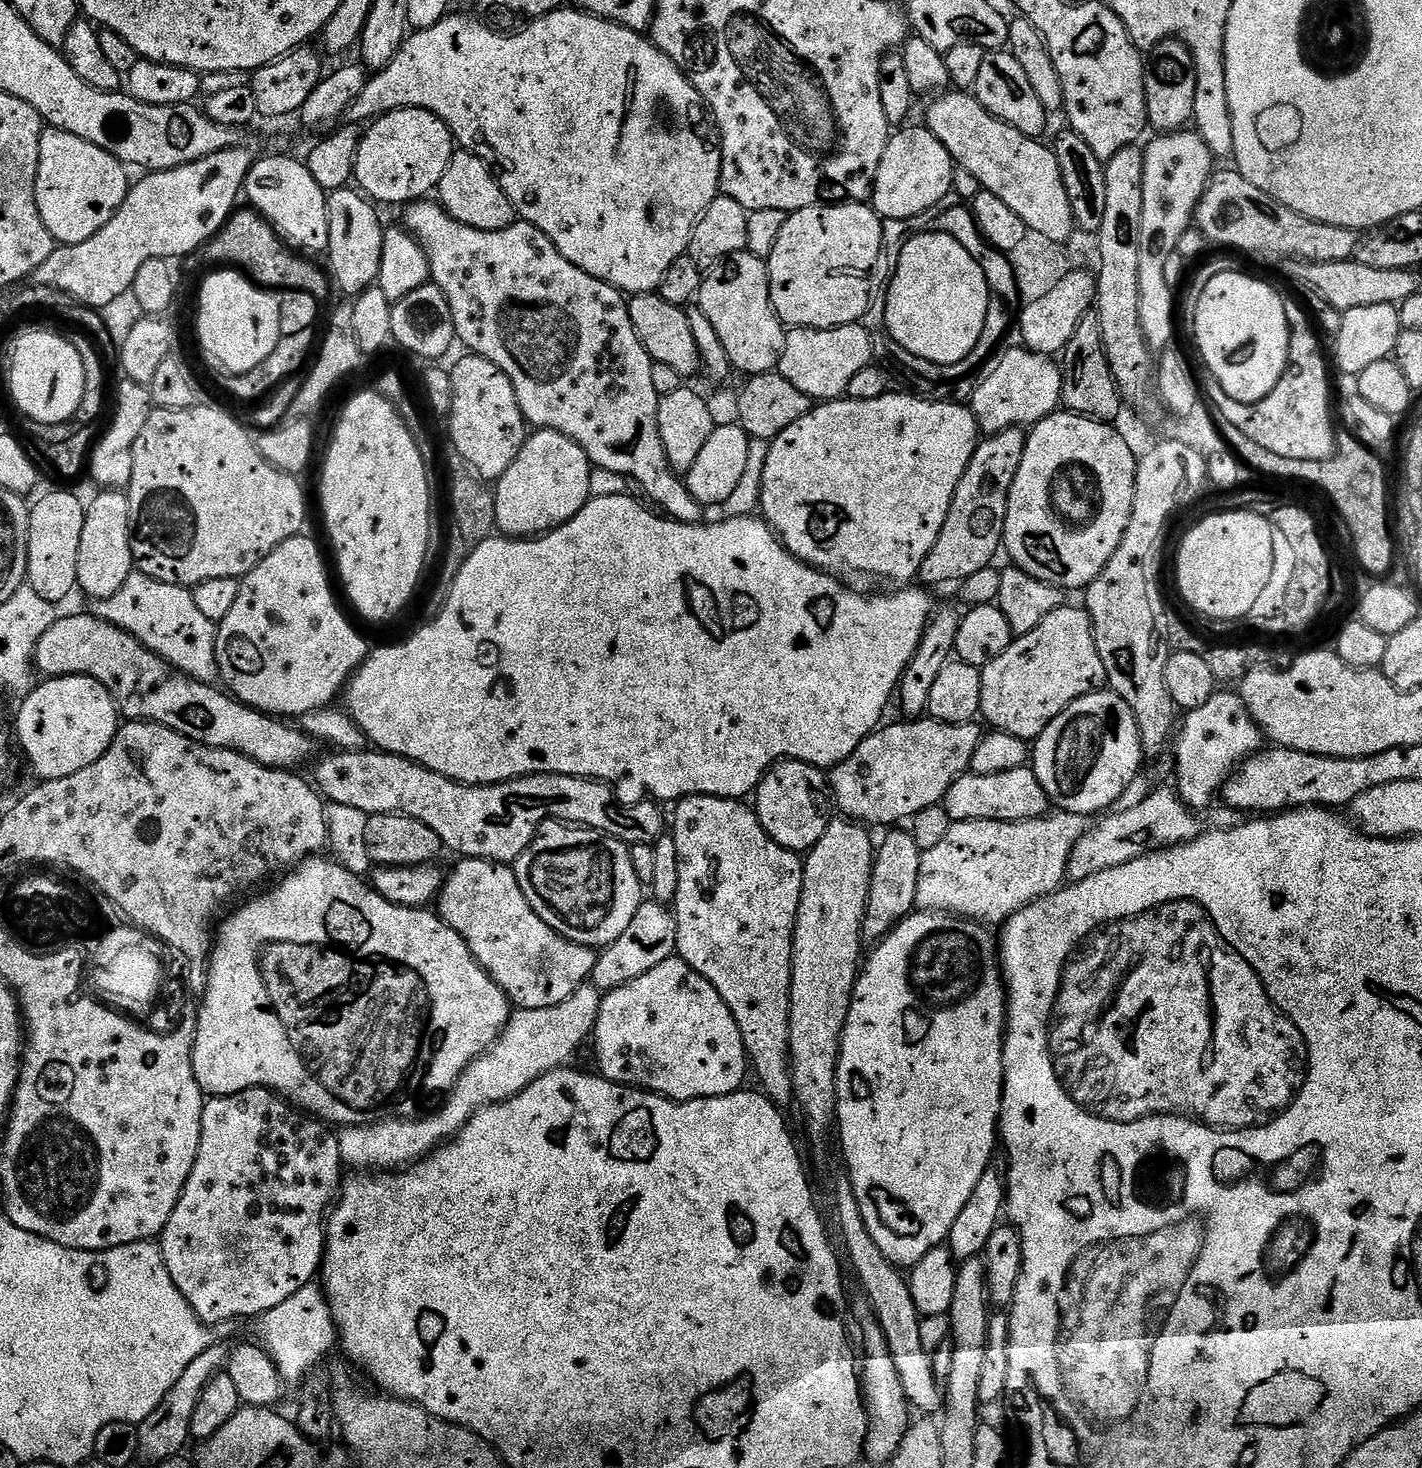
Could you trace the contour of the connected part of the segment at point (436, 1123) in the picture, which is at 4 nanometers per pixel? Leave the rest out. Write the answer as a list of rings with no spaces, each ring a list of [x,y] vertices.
[[[591,982],[582,985],[566,1002],[549,1008],[521,1008],[513,1011],[508,1017],[508,1025],[500,1033],[488,1051],[484,1052],[473,1064],[458,1078],[458,1082],[447,1093],[444,1105],[433,1116],[421,1115],[419,1118],[385,1118],[377,1120],[375,1124],[358,1124],[348,1126],[339,1133],[340,1159],[352,1170],[400,1170],[411,1166],[418,1160],[423,1160],[429,1152],[435,1152],[445,1142],[452,1139],[456,1133],[461,1132],[466,1122],[479,1110],[488,1104],[501,1104],[518,1095],[526,1086],[530,1086],[547,1072],[567,1065],[568,1060],[575,1054],[576,1048],[584,1044],[584,1039],[591,1037],[596,1030],[598,1014],[600,1013],[601,993]]]

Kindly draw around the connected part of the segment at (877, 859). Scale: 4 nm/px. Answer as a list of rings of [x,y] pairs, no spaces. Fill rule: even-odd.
[[[888,830],[884,841],[879,841],[874,852],[872,862],[872,877],[870,878],[870,890],[866,902],[866,914],[864,915],[865,941],[879,942],[900,923],[906,916],[911,916],[916,908],[916,891],[918,890],[918,866],[920,865],[920,847],[914,842],[911,831],[896,832],[900,830]]]

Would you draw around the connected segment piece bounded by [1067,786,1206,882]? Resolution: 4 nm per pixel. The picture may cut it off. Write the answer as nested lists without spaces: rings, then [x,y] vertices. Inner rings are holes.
[[[1153,787],[1146,802],[1130,810],[1113,811],[1105,815],[1100,825],[1089,827],[1088,831],[1078,838],[1068,860],[1067,879],[1075,882],[1090,878],[1102,870],[1122,866],[1134,858],[1144,856],[1147,852],[1157,852],[1163,848],[1172,848],[1176,844],[1185,844],[1198,838],[1206,830],[1206,824],[1199,820],[1197,813],[1180,799],[1179,792],[1171,787]],[[1169,788],[1169,789],[1168,789]]]

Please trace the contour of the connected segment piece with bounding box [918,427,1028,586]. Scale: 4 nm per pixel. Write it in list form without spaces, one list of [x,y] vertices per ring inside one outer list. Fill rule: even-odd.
[[[1019,427],[985,435],[977,443],[970,466],[966,466],[966,474],[962,474],[956,487],[942,534],[938,534],[934,550],[926,554],[926,562],[920,567],[918,580],[921,585],[963,582],[970,574],[978,574],[978,570],[993,563],[996,551],[999,553],[1002,548],[1010,486],[1014,474],[1018,474],[1027,441],[1025,429]]]

